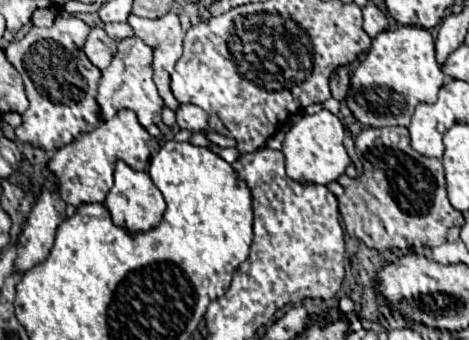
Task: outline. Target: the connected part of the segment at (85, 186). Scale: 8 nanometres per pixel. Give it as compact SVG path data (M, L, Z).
M120 110L112 120L100 122L94 130L86 132L82 138L60 148L56 156L50 160L48 170L58 178L60 184L58 192L66 204L72 206L94 204L104 202L118 160L124 160L132 170L146 172L150 164L150 154L152 154L152 136L138 124L136 114L132 110Z

